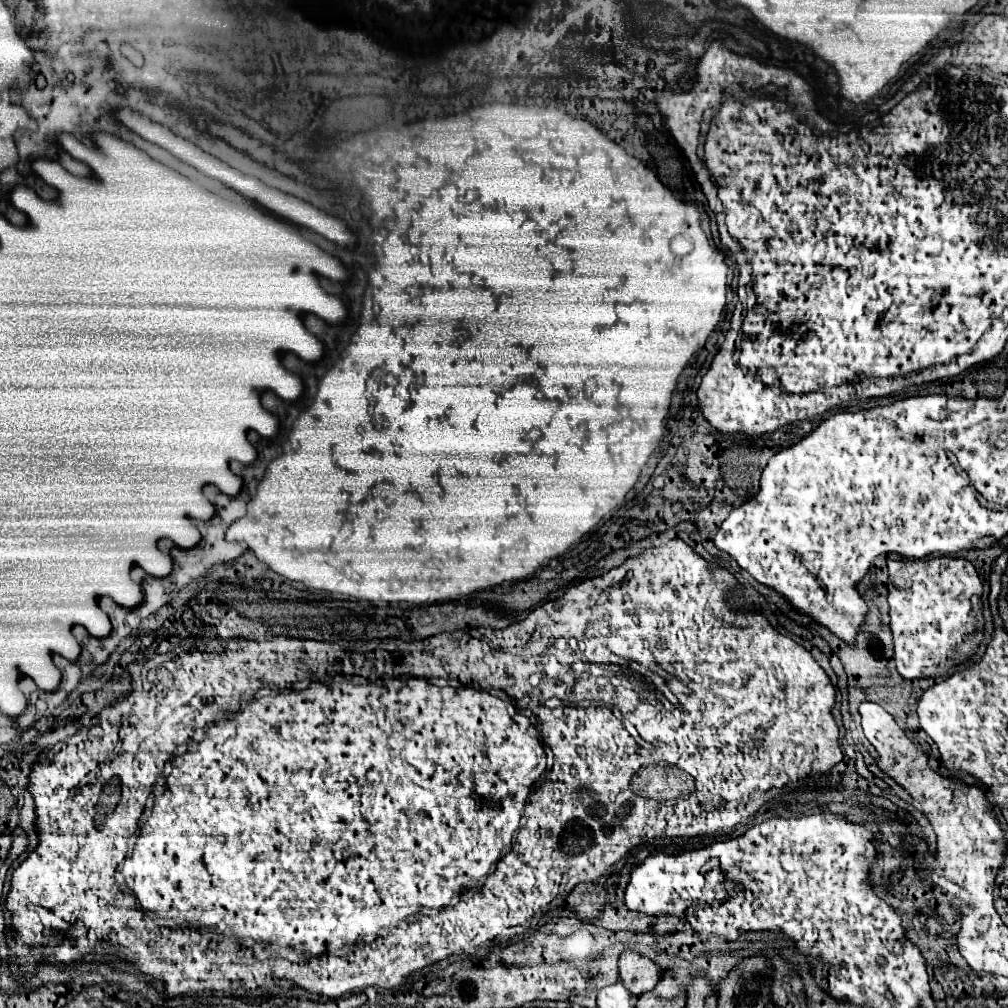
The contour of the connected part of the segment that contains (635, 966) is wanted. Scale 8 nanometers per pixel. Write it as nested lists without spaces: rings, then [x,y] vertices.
[[[625,950],[619,958],[619,974],[621,982],[631,990],[633,996],[641,996],[649,992],[663,976],[663,970],[643,954],[633,950]]]

